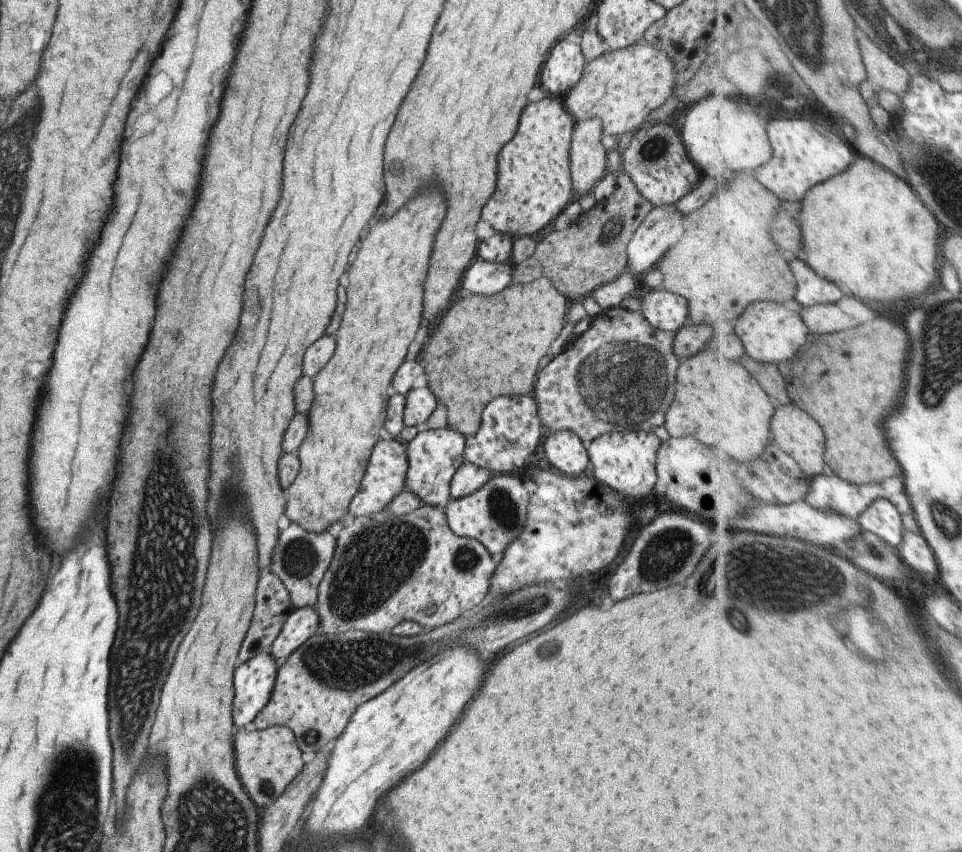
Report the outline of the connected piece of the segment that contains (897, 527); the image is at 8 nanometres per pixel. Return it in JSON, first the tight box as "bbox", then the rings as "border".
{"bbox":[857,500,905,547],"border":[[[877,500],[857,520],[865,531],[874,533],[891,546],[898,547],[904,540],[905,529],[901,514],[889,500]]]}

